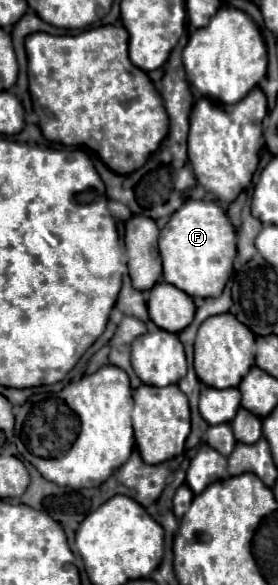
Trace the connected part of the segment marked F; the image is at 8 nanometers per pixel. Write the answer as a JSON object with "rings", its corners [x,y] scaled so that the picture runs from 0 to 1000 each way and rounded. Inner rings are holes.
{"rings":[[[676,340],[576,391],[576,439],[597,484],[669,497],[683,508],[784,508],[835,470],[835,450],[849,439],[849,395],[777,344]]]}

